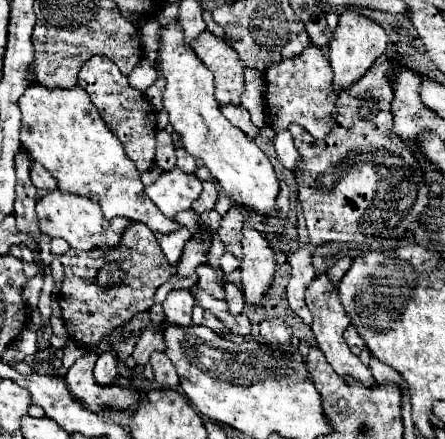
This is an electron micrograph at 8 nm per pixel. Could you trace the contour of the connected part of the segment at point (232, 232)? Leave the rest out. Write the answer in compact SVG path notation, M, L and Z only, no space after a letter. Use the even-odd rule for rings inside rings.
M232 206L220 220L218 236L226 248L226 252L234 254L242 260L242 226L250 220L250 208L246 206Z

